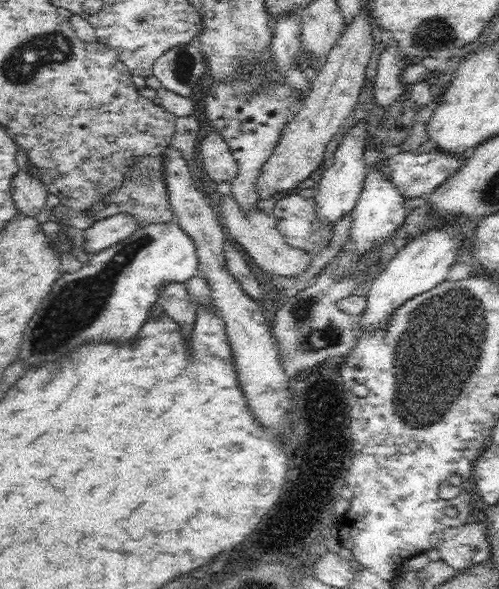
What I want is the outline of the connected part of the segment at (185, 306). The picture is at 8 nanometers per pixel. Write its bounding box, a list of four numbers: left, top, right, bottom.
[159,282,197,339]

